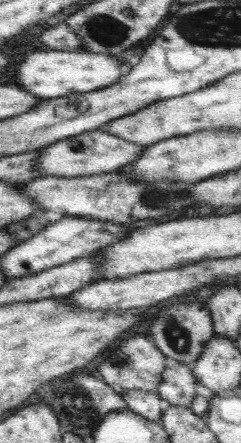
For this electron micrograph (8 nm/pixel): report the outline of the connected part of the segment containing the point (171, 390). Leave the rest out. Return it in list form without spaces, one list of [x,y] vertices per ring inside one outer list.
[[[176,362],[172,368],[164,368],[157,393],[159,397],[175,406],[191,408],[197,385],[193,371],[182,363]]]

